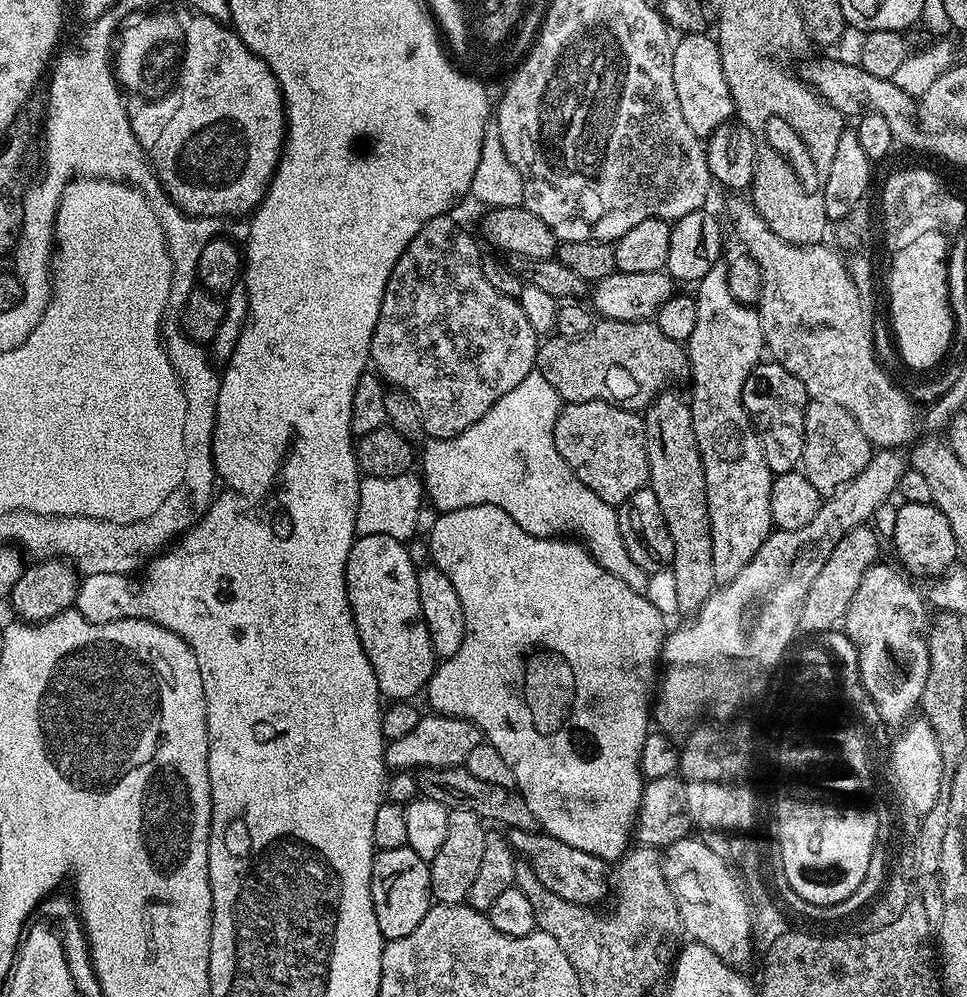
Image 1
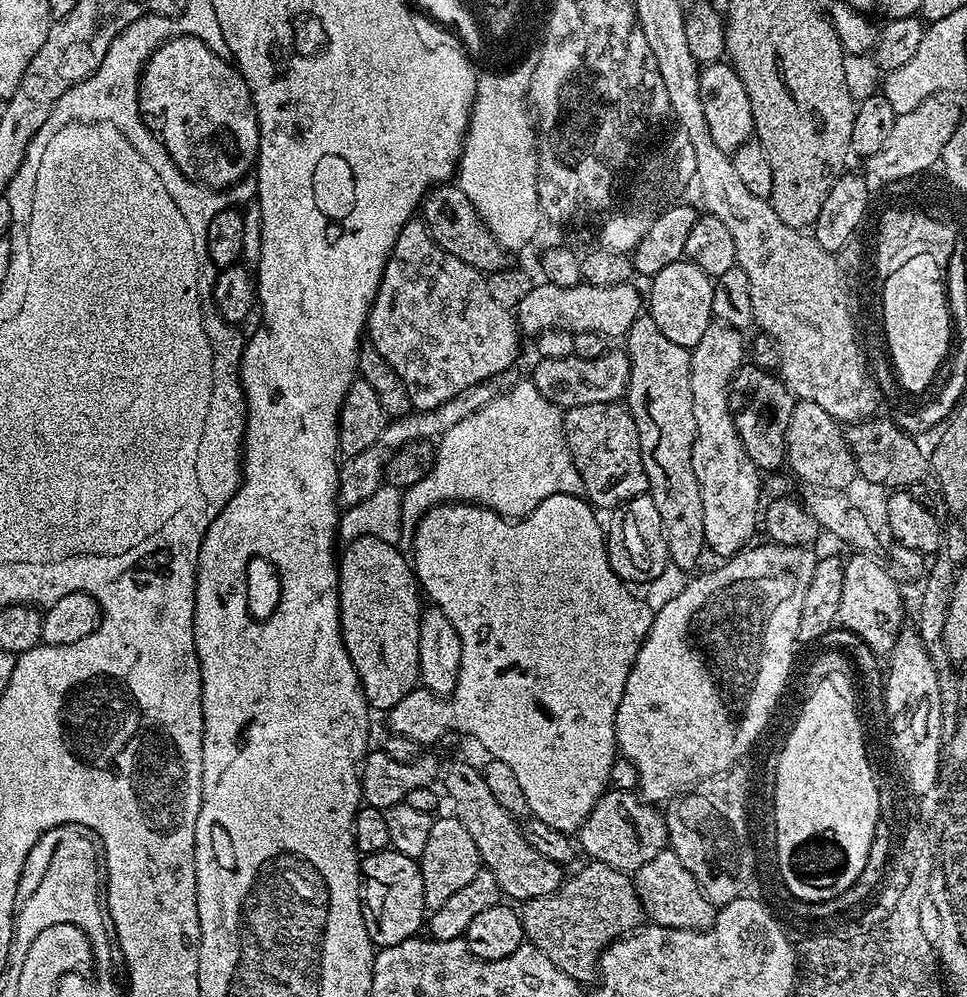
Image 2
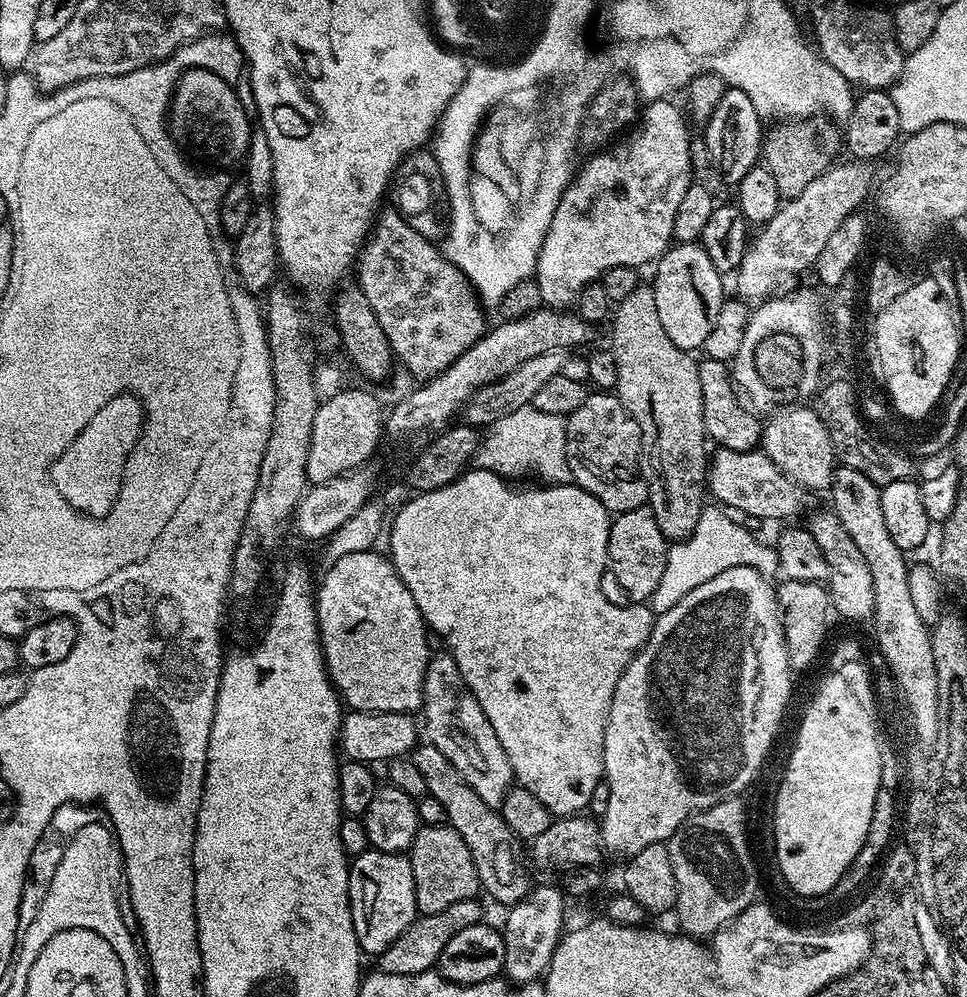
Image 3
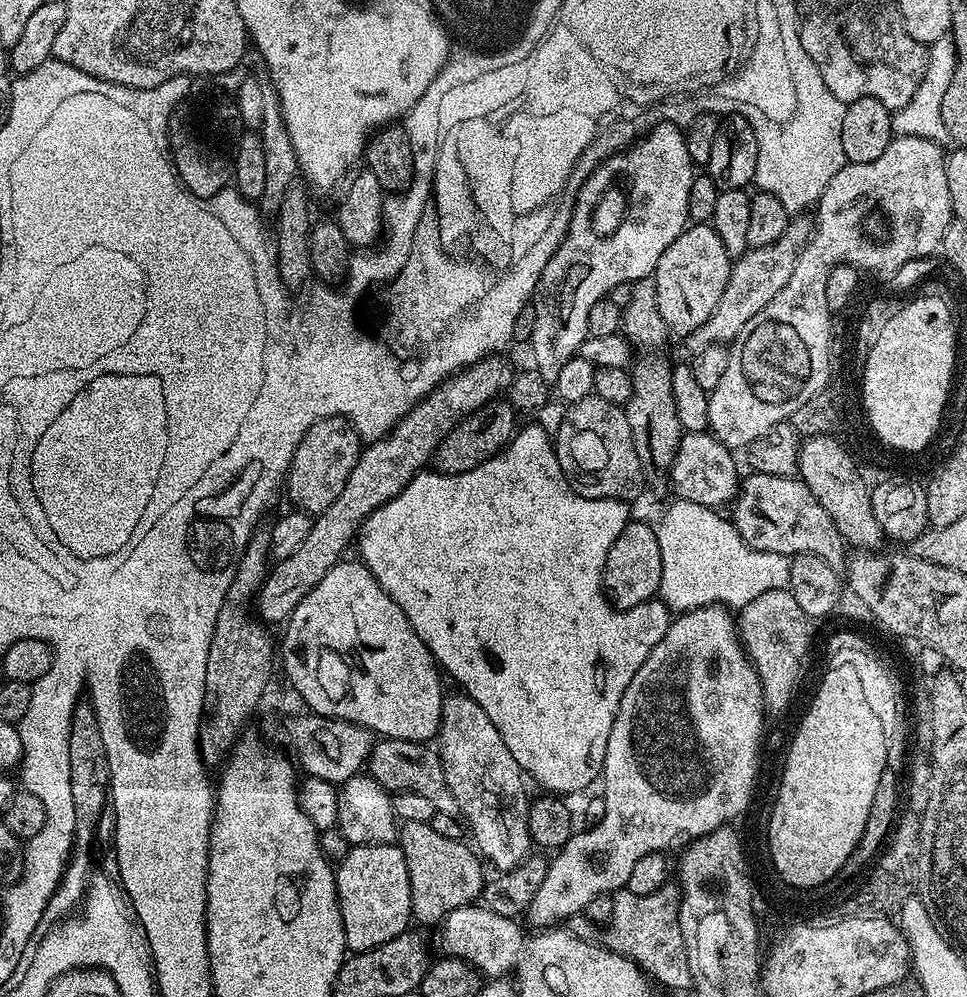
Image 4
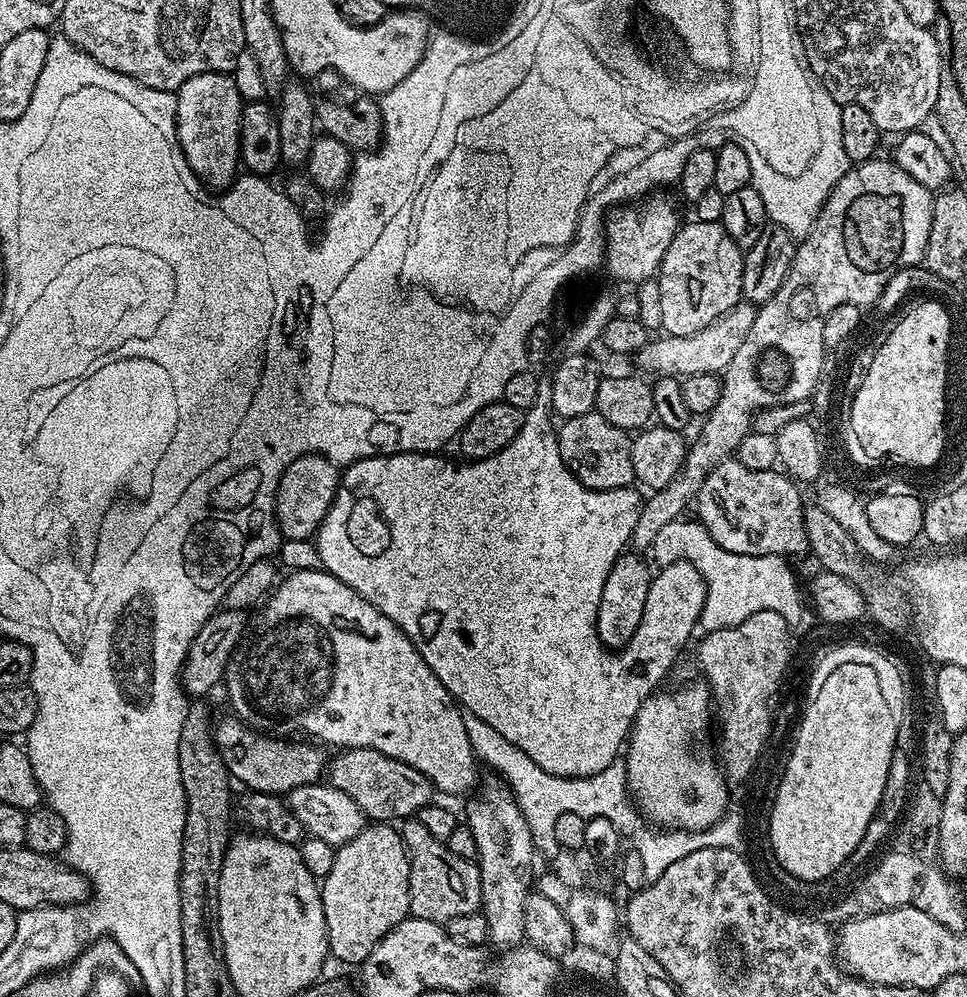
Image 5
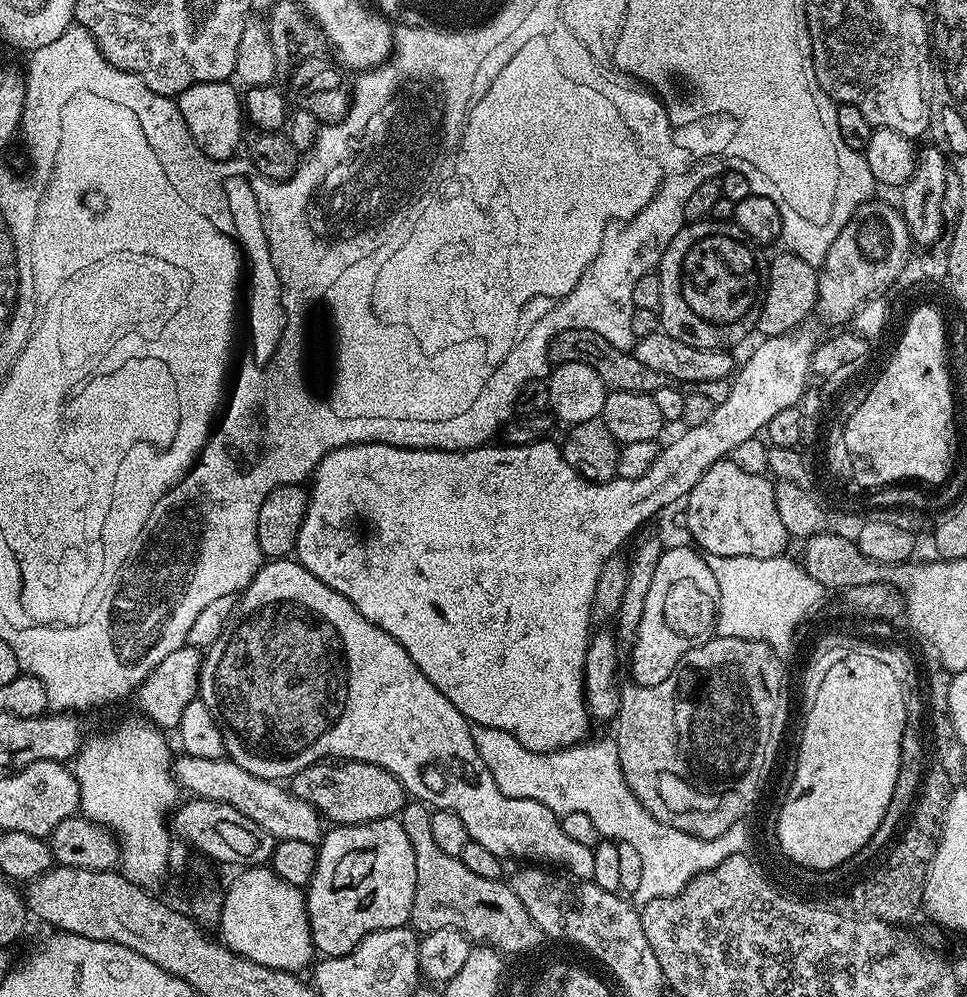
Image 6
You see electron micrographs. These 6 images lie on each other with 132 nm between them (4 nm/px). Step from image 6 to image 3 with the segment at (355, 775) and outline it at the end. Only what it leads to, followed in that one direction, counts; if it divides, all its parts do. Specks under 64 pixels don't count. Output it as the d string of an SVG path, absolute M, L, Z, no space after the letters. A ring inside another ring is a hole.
M427 742L417 743L410 753L413 766L426 778L428 795L438 798L446 810L448 824L458 834L462 834L462 842L466 842L466 850L470 850L470 858L474 858L474 866L478 870L481 889L489 892L498 903L503 906L511 906L526 898L534 881L528 877L524 869L524 860L520 857L521 841L506 826L497 809L486 806L474 790L460 779L458 770L450 766L446 758L442 758L441 752L434 745Z

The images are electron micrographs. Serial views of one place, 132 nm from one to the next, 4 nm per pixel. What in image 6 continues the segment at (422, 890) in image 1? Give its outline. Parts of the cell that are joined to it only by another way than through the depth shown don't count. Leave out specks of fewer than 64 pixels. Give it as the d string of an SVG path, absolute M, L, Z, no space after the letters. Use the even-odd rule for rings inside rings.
M399 819L329 827L318 845L314 878L306 889L313 949L324 958L348 956L362 938L378 930L405 927L412 919L415 885L414 846L410 846L410 838L406 838L406 830L402 830Z

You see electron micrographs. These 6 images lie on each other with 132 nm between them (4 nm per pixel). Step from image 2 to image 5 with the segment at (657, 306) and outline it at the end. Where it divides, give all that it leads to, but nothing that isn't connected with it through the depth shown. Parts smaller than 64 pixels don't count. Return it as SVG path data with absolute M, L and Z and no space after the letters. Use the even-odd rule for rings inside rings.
M693 219L692 224L681 223L680 229L674 234L670 246L660 263L658 279L662 290L662 322L660 328L670 336L689 336L698 334L698 330L706 330L722 314L726 314L734 305L741 303L744 287L744 252L726 234L724 225L714 222L702 222Z

